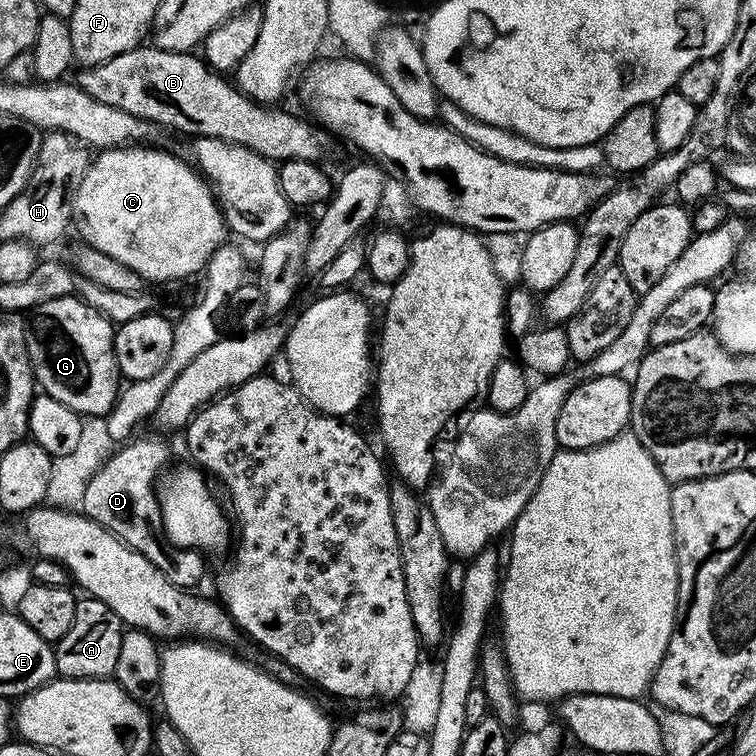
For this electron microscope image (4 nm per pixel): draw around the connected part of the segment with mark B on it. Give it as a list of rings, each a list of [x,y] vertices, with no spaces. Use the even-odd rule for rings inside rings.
[[[141,46],[126,50],[126,54],[118,54],[102,64],[85,67],[81,72],[84,73],[81,74],[80,80],[78,79],[78,87],[90,94],[90,98],[106,102],[106,106],[114,106],[118,110],[126,110],[126,114],[134,114],[138,119],[146,120],[153,126],[161,124],[164,128],[177,128],[178,131],[185,132],[188,138],[209,136],[225,140],[228,144],[240,144],[273,162],[316,162],[328,148],[329,133],[323,127],[317,126],[311,119],[303,120],[300,116],[279,112],[279,107],[258,103],[240,91],[231,79],[213,70],[199,55],[192,52],[171,52],[155,46]]]

